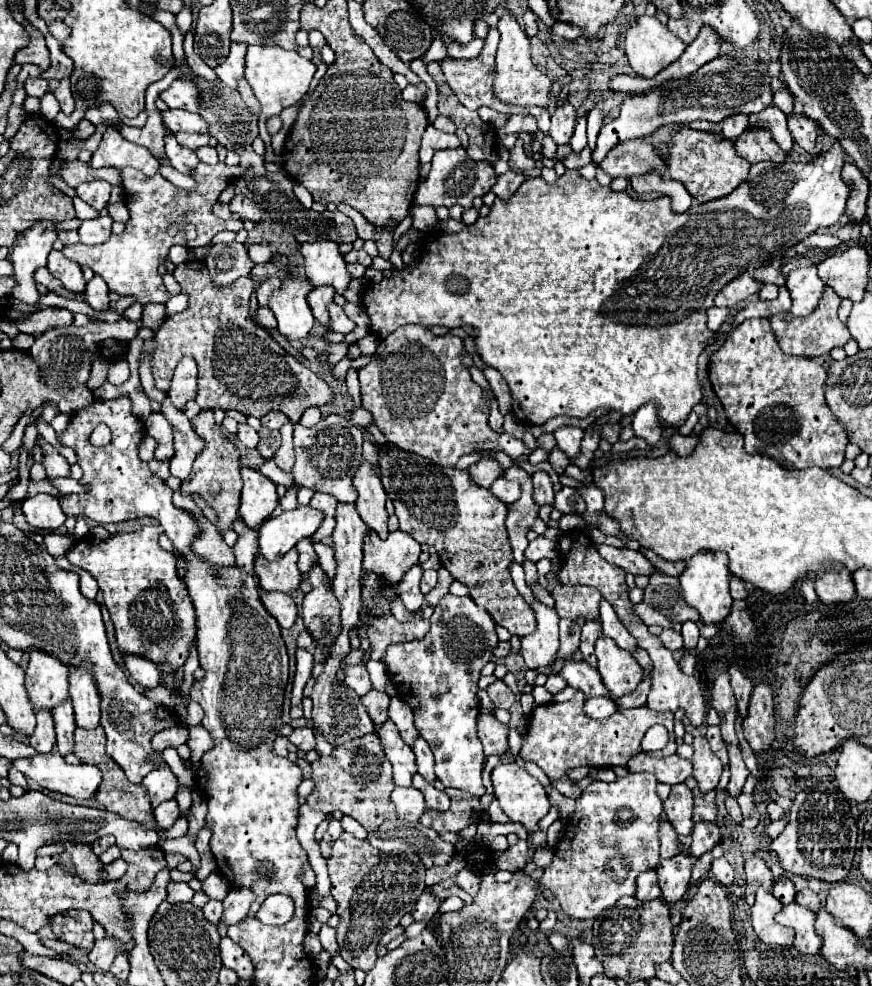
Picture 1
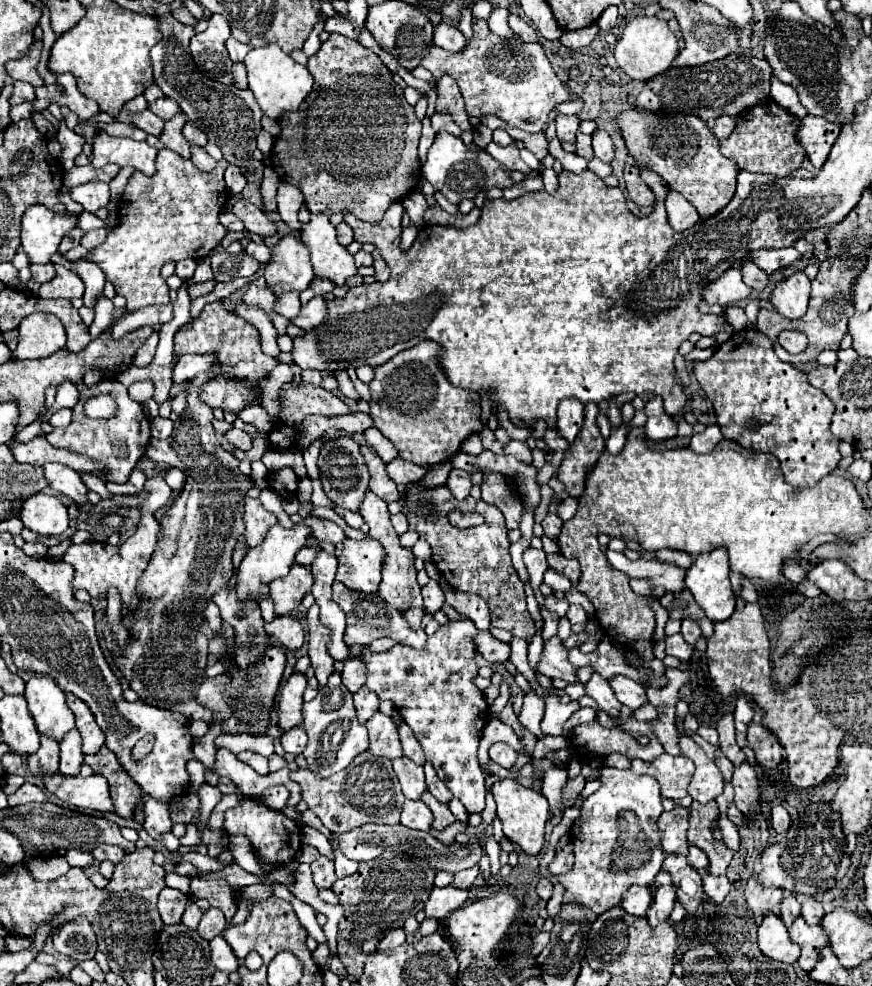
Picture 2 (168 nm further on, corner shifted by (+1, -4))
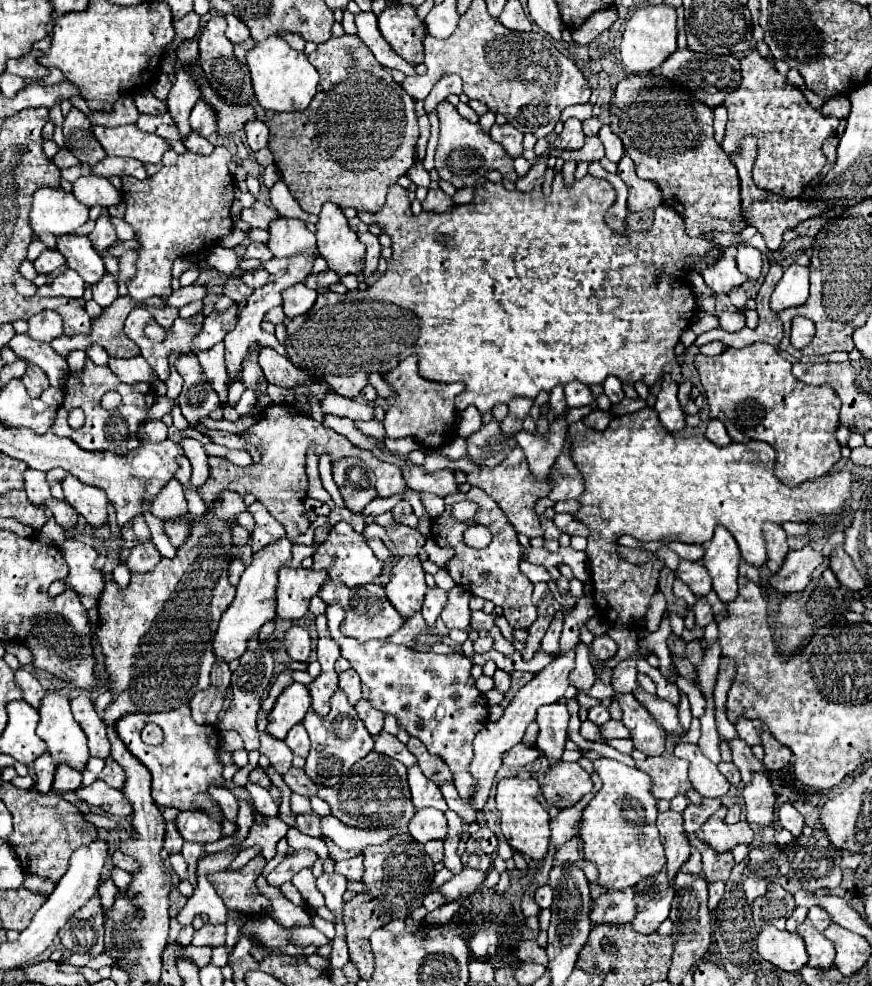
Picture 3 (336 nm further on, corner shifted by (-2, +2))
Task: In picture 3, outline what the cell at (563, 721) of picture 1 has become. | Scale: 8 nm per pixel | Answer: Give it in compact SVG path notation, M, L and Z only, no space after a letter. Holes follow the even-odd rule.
M614 720L606 722L606 724L600 728L600 732L602 732L602 736L604 736L606 740L610 740L610 738L628 738L628 736L630 736L630 732L626 730L626 726L624 726L622 722L614 722Z

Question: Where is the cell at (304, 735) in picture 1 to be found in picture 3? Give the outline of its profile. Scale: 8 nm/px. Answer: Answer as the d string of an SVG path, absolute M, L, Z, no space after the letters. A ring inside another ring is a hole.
M296 724L288 736L286 736L286 744L288 748L296 754L296 756L302 756L306 758L308 756L308 750L310 750L310 738L306 734L306 728L302 724Z

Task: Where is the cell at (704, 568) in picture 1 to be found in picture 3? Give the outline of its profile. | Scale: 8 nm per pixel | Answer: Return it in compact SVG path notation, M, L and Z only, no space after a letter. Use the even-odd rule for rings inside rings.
M718 526L714 530L714 538L706 546L706 554L702 558L704 566L710 572L714 592L722 602L732 602L738 596L738 564L740 564L740 550L734 536L724 528Z

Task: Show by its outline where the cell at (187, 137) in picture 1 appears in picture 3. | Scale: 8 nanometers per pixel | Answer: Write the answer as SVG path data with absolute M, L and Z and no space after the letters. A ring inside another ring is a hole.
M198 100L190 114L190 126L208 138L216 132L216 112L212 112L212 108L204 104L204 100Z

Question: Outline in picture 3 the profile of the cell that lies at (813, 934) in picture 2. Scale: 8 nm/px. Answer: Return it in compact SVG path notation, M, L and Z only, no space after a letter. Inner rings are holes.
M804 922L798 928L798 936L804 940L806 950L808 950L808 966L818 968L818 970L828 970L834 964L834 948L830 944L830 940L818 932L816 928L812 928L812 924Z

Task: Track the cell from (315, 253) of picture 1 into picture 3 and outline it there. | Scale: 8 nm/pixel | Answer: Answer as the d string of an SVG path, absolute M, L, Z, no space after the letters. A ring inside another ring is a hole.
M326 202L318 216L318 250L326 258L330 268L338 274L358 274L358 264L364 262L364 244L358 240L358 234L352 232L348 220L340 206Z

